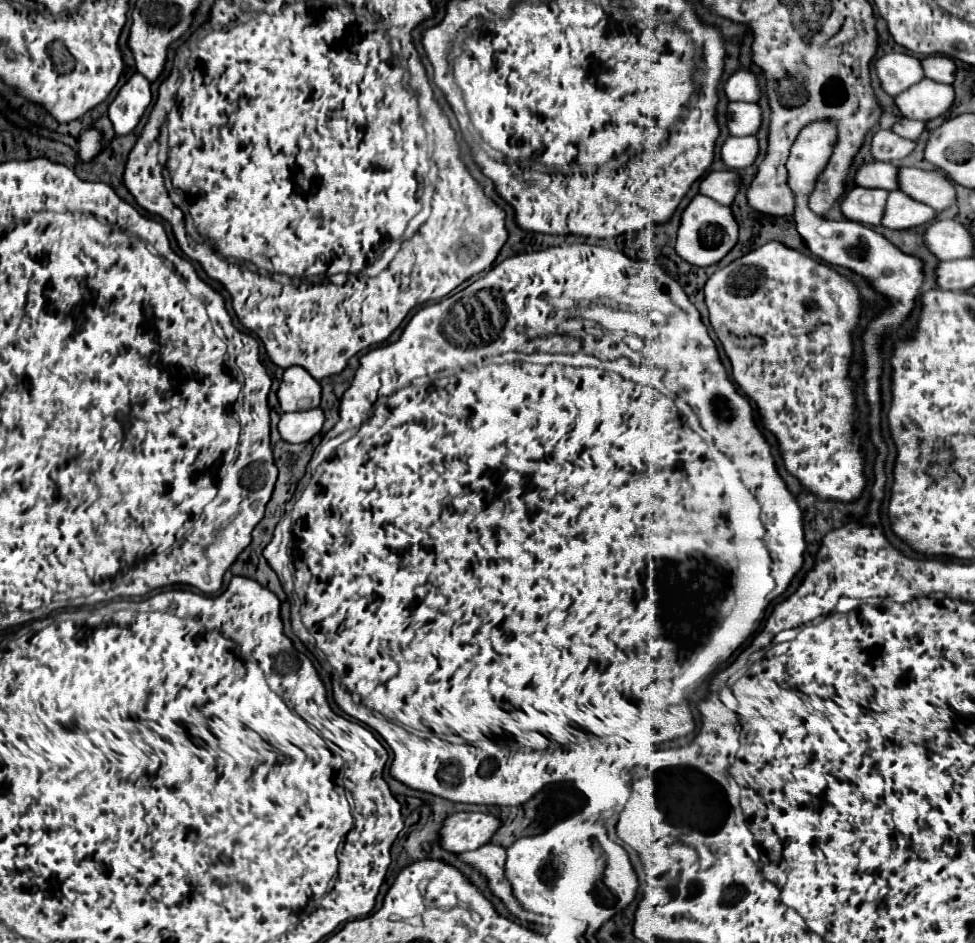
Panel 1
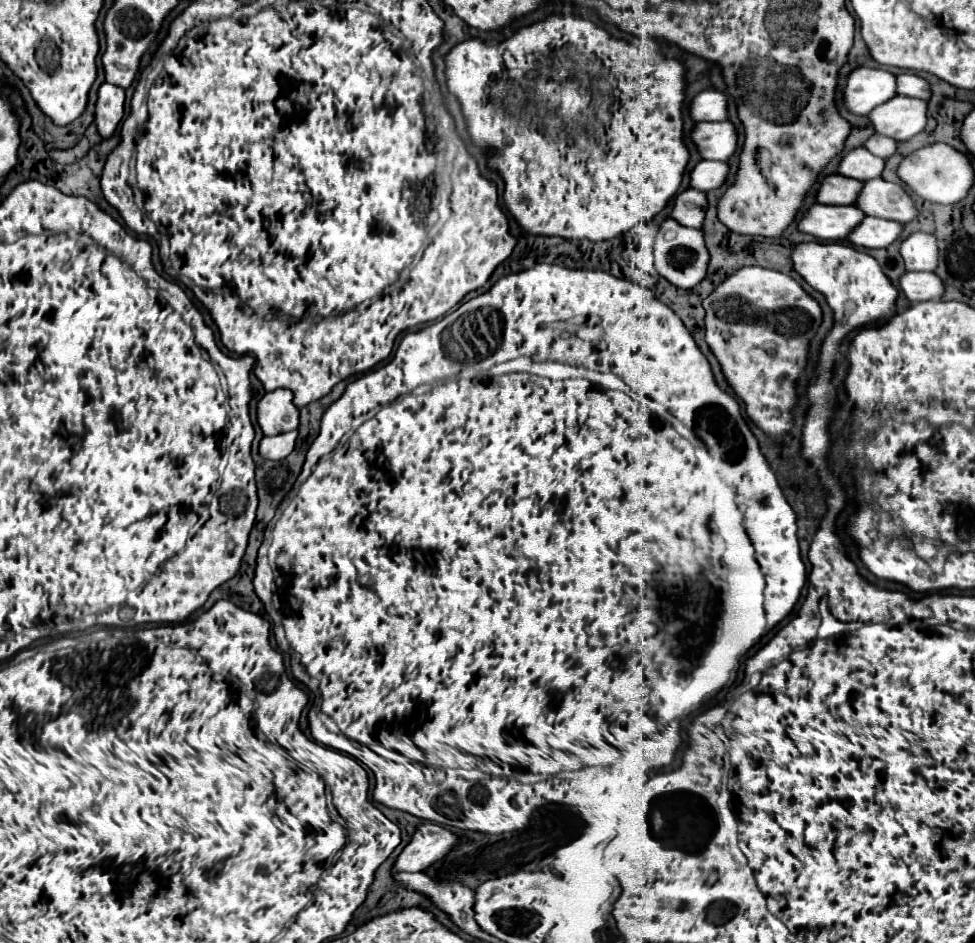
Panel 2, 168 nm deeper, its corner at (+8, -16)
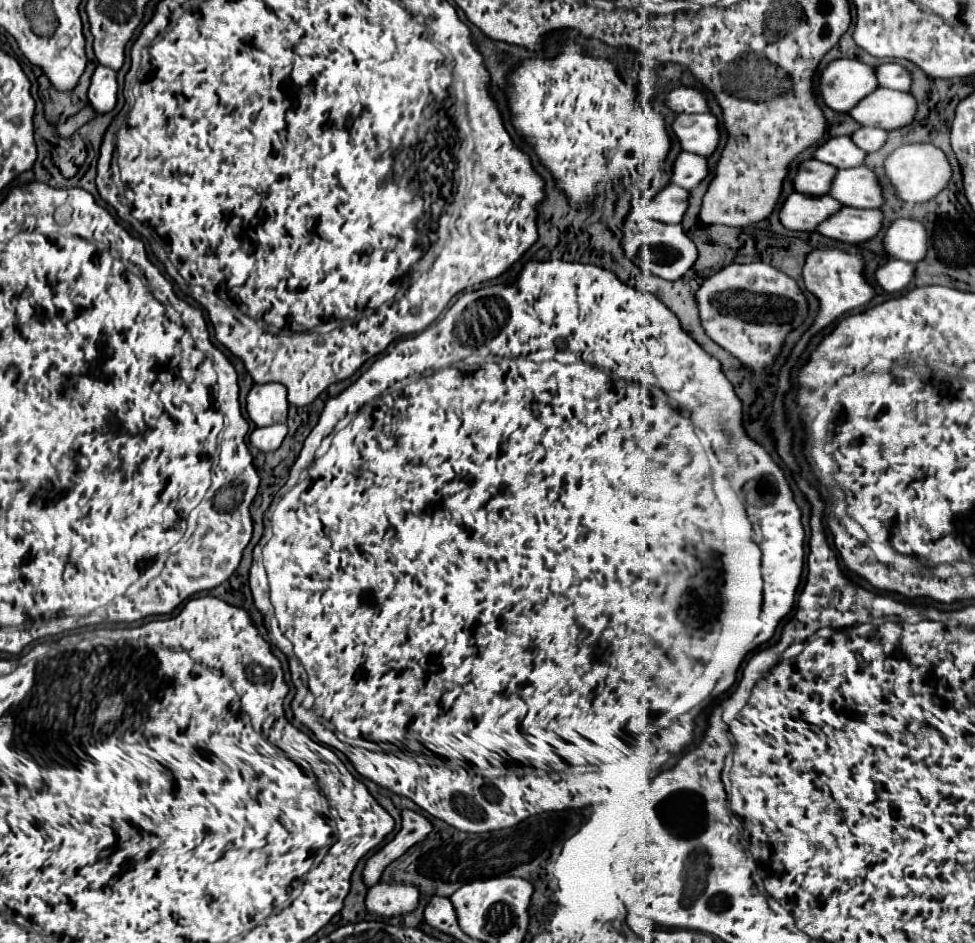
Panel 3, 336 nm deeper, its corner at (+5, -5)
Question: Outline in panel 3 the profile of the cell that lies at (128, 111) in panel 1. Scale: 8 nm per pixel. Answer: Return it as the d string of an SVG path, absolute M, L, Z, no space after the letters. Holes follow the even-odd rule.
M98 65L88 89L88 99L96 113L110 113L118 103L118 79L116 73L104 65Z

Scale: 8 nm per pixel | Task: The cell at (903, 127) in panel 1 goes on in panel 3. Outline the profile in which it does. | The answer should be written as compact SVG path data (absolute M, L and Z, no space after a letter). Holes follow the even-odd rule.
M860 127L858 131L854 131L852 135L852 141L864 149L866 153L872 153L872 151L878 151L888 139L888 131L880 129L880 127Z

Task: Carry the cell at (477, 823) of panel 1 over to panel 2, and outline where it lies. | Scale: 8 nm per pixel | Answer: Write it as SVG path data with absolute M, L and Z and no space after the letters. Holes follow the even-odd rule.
M419 824L415 828L415 834L411 842L403 848L403 852L397 856L393 864L393 872L421 872L429 868L429 864L435 864L449 852L449 848L457 846L459 838L457 834L445 830L439 824Z

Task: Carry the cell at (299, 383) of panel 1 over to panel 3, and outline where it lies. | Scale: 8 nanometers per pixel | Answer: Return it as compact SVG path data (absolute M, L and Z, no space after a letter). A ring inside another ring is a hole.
M280 383L254 385L246 399L246 411L256 427L266 427L274 423L286 423L288 401L286 387Z

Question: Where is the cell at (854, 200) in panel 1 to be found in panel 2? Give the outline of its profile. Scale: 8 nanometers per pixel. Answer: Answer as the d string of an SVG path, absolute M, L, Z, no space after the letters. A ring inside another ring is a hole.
M813 204L797 222L797 230L821 240L837 242L843 240L863 218L865 214L857 212L853 206Z

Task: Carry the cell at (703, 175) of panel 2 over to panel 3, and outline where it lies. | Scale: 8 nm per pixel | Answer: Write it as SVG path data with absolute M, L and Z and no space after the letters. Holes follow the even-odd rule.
M680 153L674 169L672 169L672 183L684 187L684 189L694 189L700 185L700 181L708 175L708 159L700 157L696 153Z

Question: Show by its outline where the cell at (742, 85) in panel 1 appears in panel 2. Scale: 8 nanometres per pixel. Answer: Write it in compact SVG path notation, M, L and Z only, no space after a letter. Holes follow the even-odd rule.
M703 90L691 100L689 114L695 122L727 120L727 98L719 90Z

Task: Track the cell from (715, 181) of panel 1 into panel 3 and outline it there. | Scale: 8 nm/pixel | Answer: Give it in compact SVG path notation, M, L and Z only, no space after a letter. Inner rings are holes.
M678 185L664 187L656 197L644 199L644 205L634 205L628 219L658 219L664 223L682 223L688 209L688 191Z

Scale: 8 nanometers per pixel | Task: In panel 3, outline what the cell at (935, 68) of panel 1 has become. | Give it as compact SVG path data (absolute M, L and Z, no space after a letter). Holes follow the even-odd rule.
M884 63L876 67L876 75L882 87L888 89L898 89L898 91L910 91L912 87L912 75L906 67L898 63Z

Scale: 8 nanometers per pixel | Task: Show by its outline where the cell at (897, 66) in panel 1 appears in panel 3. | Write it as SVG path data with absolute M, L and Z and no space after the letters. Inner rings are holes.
M836 59L820 77L820 95L834 111L850 111L876 89L876 69L858 59Z

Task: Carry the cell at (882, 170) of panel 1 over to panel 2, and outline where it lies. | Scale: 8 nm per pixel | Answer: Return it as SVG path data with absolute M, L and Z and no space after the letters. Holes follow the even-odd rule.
M831 174L821 182L817 190L817 202L831 206L853 204L853 196L857 196L857 188L861 188L861 184L863 182L859 180L849 180L847 176Z

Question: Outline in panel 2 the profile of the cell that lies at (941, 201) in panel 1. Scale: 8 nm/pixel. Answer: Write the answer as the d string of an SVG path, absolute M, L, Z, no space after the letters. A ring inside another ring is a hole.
M883 178L863 182L855 206L861 208L867 216L895 220L901 224L911 222L917 216L917 208L907 192L899 184L887 182Z

